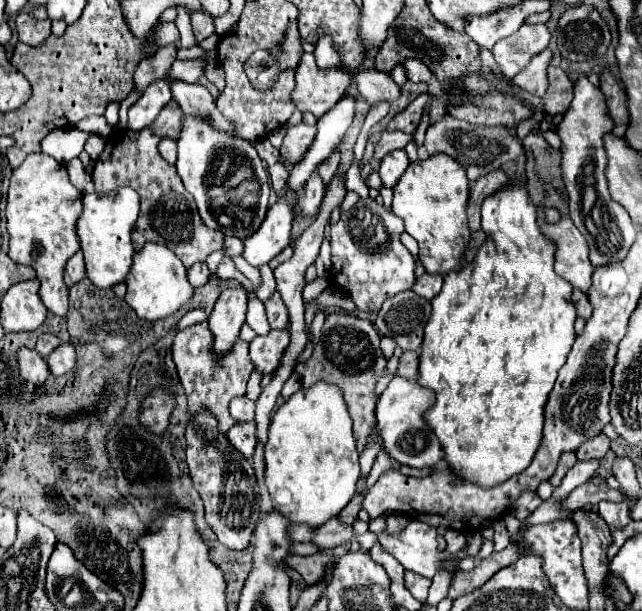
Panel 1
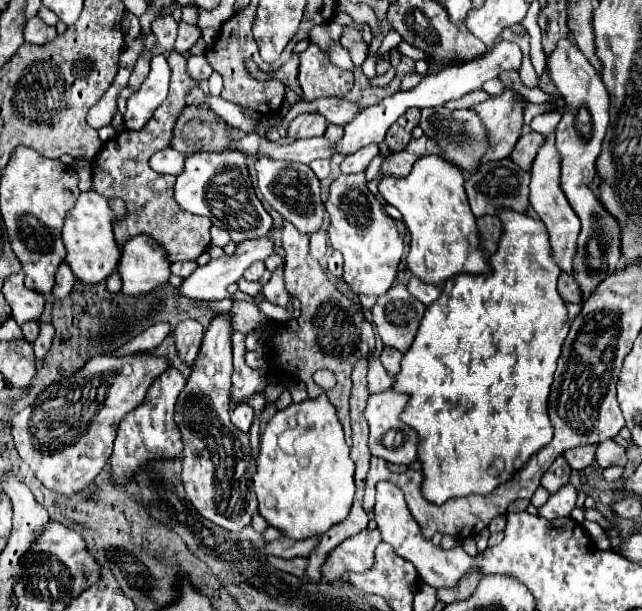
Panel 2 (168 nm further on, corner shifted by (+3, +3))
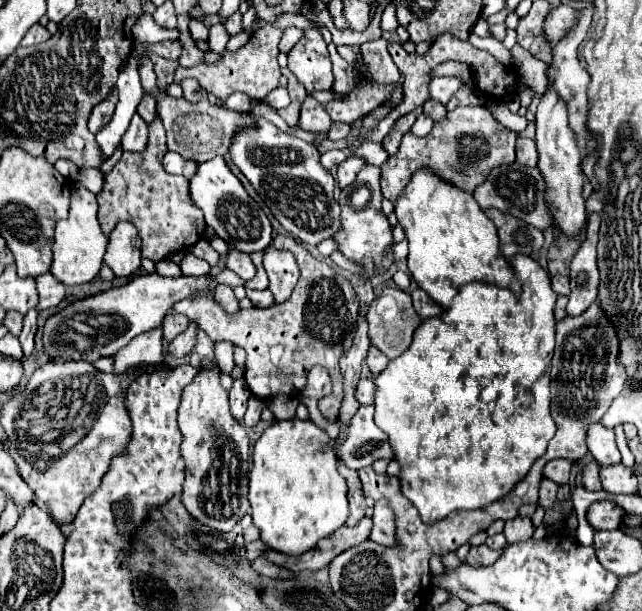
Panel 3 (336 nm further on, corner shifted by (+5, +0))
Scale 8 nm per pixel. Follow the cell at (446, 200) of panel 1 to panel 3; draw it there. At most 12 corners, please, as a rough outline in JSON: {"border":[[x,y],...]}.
{"border":[[433,170],[395,200],[417,286],[521,292],[495,224]]}

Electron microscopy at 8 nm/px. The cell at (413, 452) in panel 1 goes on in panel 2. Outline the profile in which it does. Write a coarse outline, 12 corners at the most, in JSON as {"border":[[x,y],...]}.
{"border":[[371,395],[363,415],[369,453],[417,461],[417,433],[399,421],[405,395]]}

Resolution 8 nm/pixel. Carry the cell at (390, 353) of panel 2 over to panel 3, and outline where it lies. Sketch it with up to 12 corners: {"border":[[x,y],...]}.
{"border":[[371,346],[367,356],[367,366],[373,376],[379,376],[389,358]]}

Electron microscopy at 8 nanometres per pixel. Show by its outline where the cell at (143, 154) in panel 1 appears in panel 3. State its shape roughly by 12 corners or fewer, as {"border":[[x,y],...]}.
{"border":[[165,130],[125,150],[97,194],[109,236],[131,222],[161,262],[205,234],[189,180],[161,166]]}

